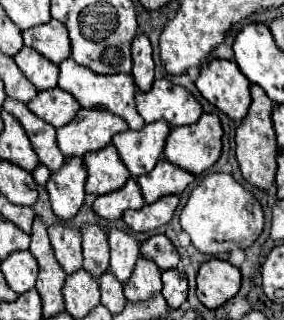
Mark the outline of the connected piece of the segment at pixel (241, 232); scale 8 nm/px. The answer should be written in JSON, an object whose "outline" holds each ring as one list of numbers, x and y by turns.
{"outline":[[209,173,189,195,181,211,181,227,191,237,195,249,207,255,247,249,263,231,263,211,259,201,227,173]]}

